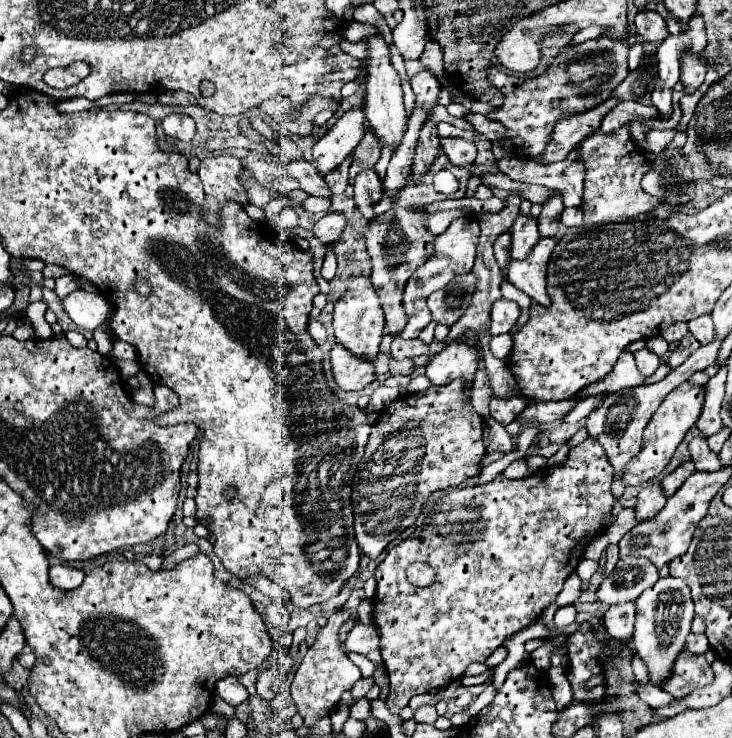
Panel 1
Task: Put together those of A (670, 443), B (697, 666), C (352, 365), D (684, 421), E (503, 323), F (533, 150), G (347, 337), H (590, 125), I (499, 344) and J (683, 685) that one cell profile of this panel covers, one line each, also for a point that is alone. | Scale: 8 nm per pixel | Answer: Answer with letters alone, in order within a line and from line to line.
A D
B J
C
E
F
G
H
I

